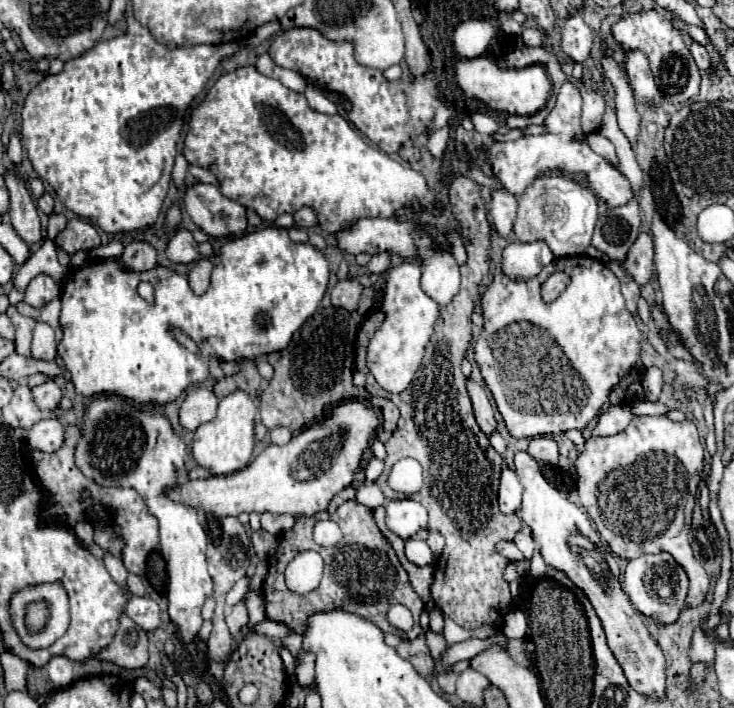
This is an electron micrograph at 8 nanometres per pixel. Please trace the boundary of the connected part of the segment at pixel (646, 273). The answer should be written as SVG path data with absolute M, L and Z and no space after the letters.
M641 233L637 237L637 241L627 253L623 267L639 285L645 285L651 281L651 275L655 273L655 251L653 251L653 241L649 233Z

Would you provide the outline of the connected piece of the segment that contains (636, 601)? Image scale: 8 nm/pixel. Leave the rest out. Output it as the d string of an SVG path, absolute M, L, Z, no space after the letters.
M657 553L657 555L641 555L637 559L631 559L625 573L623 573L623 589L629 595L631 603L649 619L655 619L661 625L677 621L681 609L685 607L685 595L687 595L687 575L681 565L675 563L675 559L669 553Z

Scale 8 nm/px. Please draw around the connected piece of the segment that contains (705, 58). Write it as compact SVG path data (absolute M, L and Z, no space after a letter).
M693 43L689 51L691 51L691 55L693 55L693 59L695 59L697 67L701 69L701 73L707 73L707 71L709 71L709 67L711 67L711 63L709 63L709 55L707 55L705 47L703 47L703 45L699 45L699 43Z

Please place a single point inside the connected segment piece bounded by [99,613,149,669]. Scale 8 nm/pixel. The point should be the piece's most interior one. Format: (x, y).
(129, 648)

